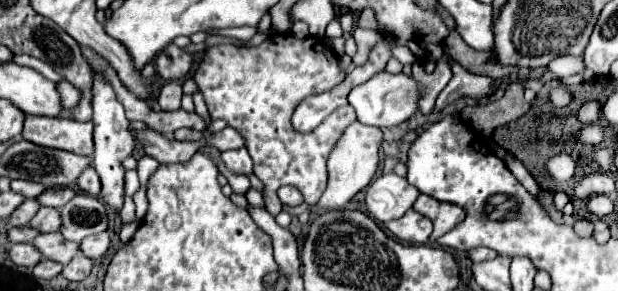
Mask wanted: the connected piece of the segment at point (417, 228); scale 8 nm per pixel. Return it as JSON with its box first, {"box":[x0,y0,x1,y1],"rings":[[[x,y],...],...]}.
{"box":[385,209,431,245],"rings":[[[409,209],[401,219],[385,223],[385,229],[389,229],[397,239],[411,243],[411,245],[423,245],[429,241],[431,235],[431,221],[417,211]]]}

